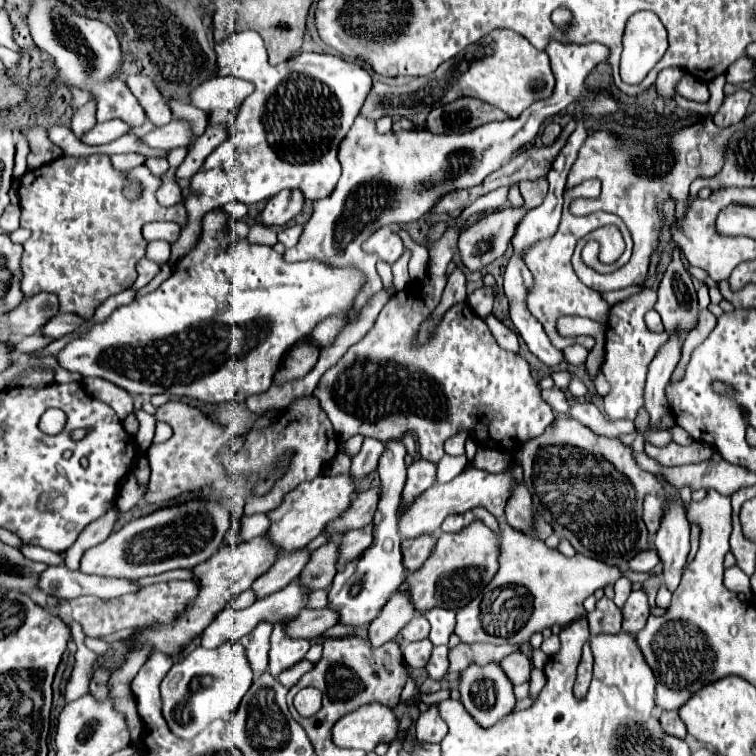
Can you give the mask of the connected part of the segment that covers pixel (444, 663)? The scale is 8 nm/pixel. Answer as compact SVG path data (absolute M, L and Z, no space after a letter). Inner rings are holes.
M447 645L433 647L433 655L431 655L431 659L429 659L427 667L425 667L431 679L441 681L441 679L445 677L447 667L449 667L449 661L447 661L447 651L449 651L449 647L447 647Z

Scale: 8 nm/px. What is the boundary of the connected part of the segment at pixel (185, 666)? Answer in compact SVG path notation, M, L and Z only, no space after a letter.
M227 641L217 649L197 647L185 659L177 661L161 683L163 715L169 729L181 739L191 739L213 719L229 721L243 695L251 687L251 681L253 669L241 643Z

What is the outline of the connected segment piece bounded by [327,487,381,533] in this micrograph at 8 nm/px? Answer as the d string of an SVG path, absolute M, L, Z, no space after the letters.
M371 487L367 491L361 491L357 499L353 499L353 507L345 511L345 519L339 519L329 527L327 533L339 533L339 531L349 531L349 529L361 529L373 521L373 515L377 511L381 499L381 487Z

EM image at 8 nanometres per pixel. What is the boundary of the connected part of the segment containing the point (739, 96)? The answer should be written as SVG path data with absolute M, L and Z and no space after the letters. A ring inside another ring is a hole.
M737 89L733 95L727 95L723 105L719 107L719 111L713 115L713 121L721 127L731 125L731 123L739 123L745 113L747 113L747 105L751 101L751 93L745 89Z

